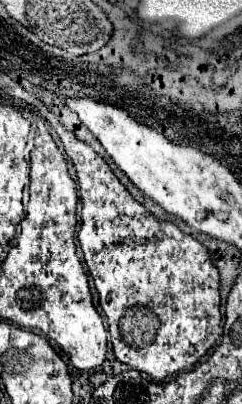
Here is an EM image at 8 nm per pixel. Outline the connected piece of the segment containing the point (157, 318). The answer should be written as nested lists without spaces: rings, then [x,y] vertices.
[[[42,107],[40,113],[58,133],[68,159],[74,161],[76,167],[82,199],[82,227],[78,231],[78,241],[84,253],[86,267],[94,279],[94,287],[100,295],[100,307],[108,321],[110,341],[116,359],[136,371],[148,373],[152,381],[164,381],[166,377],[172,377],[176,373],[190,371],[208,353],[208,349],[222,341],[223,336],[218,293],[220,279],[218,269],[212,265],[208,249],[194,237],[182,233],[174,223],[154,219],[126,191],[126,187],[118,181],[108,163],[90,145],[78,141],[70,131],[66,131],[46,107]]]

